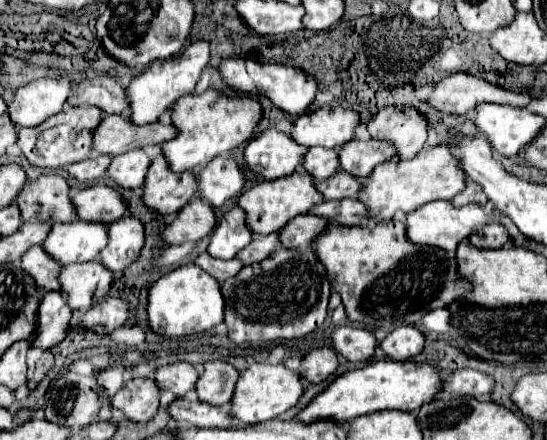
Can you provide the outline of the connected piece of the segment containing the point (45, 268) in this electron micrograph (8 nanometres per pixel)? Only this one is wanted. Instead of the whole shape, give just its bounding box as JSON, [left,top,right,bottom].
[21,245,63,291]

